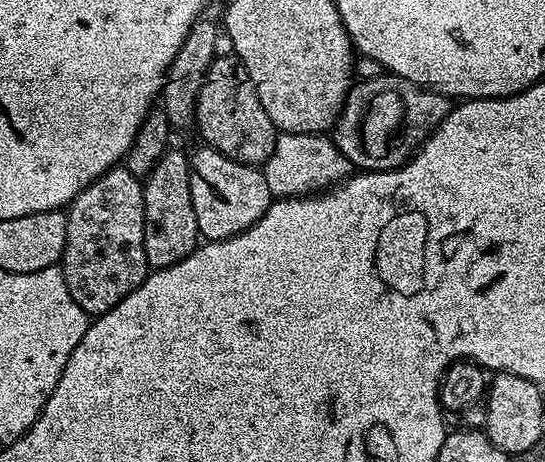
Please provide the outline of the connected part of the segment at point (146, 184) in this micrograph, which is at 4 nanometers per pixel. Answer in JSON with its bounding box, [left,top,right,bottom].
[143,148,200,267]

